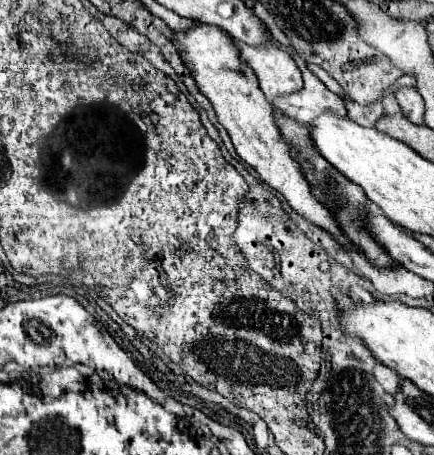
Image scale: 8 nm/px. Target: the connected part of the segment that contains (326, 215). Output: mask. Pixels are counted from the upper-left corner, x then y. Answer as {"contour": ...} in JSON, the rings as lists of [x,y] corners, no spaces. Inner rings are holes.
{"contour":[[[202,22],[190,28],[190,32],[172,32],[172,36],[178,42],[180,52],[186,54],[184,62],[190,66],[198,90],[210,100],[210,104],[216,110],[218,122],[230,134],[236,154],[246,164],[250,164],[270,188],[278,190],[300,216],[318,224],[320,228],[336,236],[342,244],[352,246],[348,238],[338,230],[334,216],[328,212],[328,208],[312,196],[306,178],[302,176],[298,164],[294,164],[294,158],[290,156],[290,148],[280,138],[278,126],[274,124],[274,108],[258,88],[254,72],[250,72],[246,64],[242,64],[242,58],[238,56],[238,46],[234,44],[232,36],[222,32],[222,28],[214,28]]]}

